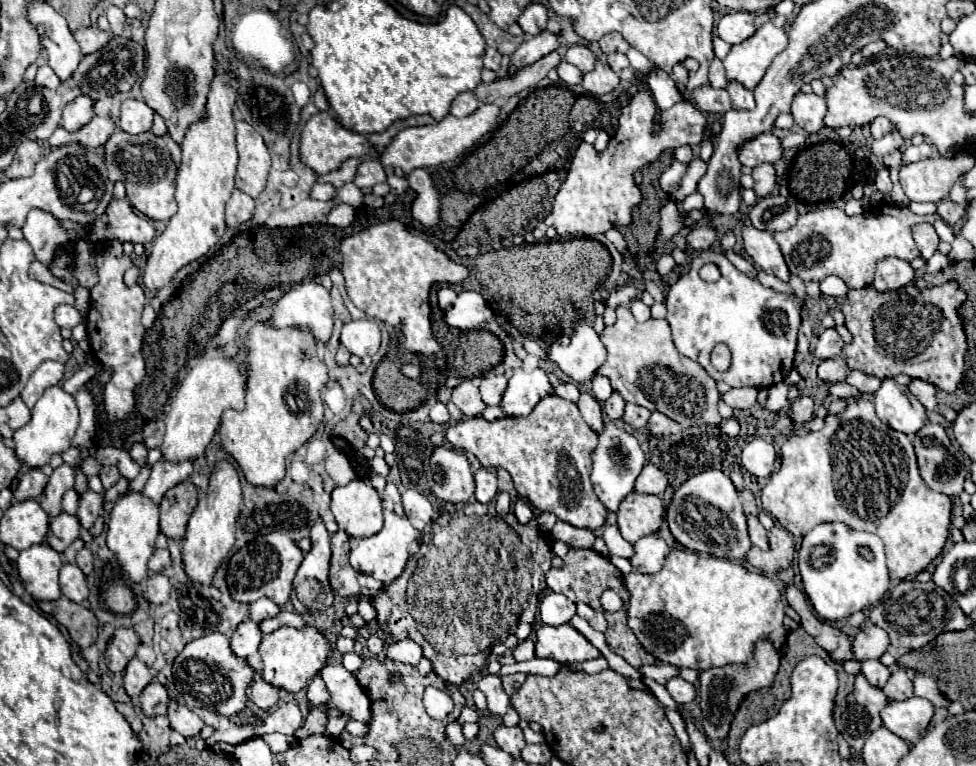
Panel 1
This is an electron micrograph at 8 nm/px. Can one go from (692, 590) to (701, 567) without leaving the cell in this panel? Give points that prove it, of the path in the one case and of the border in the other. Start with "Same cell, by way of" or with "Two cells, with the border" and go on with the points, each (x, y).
Same cell, by way of (690, 578)

